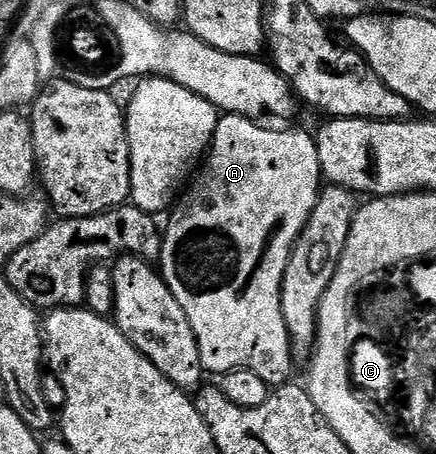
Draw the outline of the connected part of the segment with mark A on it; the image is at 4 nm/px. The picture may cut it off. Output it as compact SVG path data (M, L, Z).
M228 113L220 116L215 128L215 138L211 140L210 150L202 165L198 170L198 173L200 172L199 178L197 178L197 173L194 180L190 182L190 185L192 184L191 190L189 190L189 185L186 192L182 194L181 200L174 206L173 212L170 214L170 217L172 216L171 222L168 223L167 229L165 225L163 250L158 255L158 260L163 261L163 265L161 264L163 281L169 287L169 291L173 291L173 299L177 299L177 303L181 303L181 311L185 311L185 315L189 319L189 327L193 327L193 335L197 339L197 347L199 348L199 364L208 374L222 375L234 369L248 369L253 371L253 375L261 375L261 379L265 379L265 383L272 387L288 384L292 380L293 362L291 360L289 331L285 331L285 315L281 315L281 283L285 275L285 267L289 263L289 255L293 251L301 231L309 223L309 215L313 211L313 207L319 201L321 174L314 136L310 132L307 134L303 129L287 129L284 133L279 129L266 129L263 123L258 120L242 117L236 113Z

